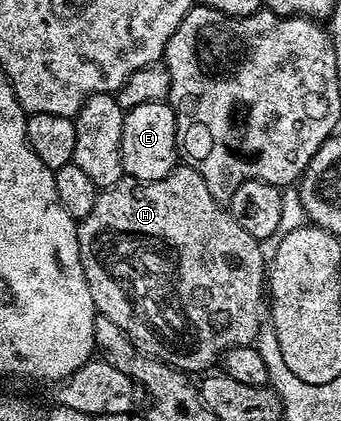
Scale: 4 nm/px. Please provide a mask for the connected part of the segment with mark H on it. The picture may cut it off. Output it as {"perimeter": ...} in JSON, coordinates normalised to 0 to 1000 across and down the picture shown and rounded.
{"perimeter":[[[525,390],[496,409],[496,418],[472,428],[405,432],[396,423],[364,420],[361,430],[340,442],[293,449],[284,475],[273,485],[273,504],[261,504],[261,513],[249,513],[229,530],[229,542],[238,637],[249,646],[249,665],[261,675],[279,734],[320,760],[331,760],[331,770],[343,770],[343,779],[355,779],[355,789],[372,793],[372,805],[411,836],[437,841],[449,850],[469,850],[472,857],[540,884],[563,884],[560,879],[607,884],[628,872],[619,867],[628,860],[633,867],[669,831],[745,815],[765,758],[777,746],[777,648],[786,644],[789,622],[765,608],[757,587],[762,568],[730,561],[730,551],[718,551],[718,542],[695,532],[674,496],[657,494],[630,473],[625,456],[613,456],[613,437],[589,428],[589,409],[545,390]]]}

